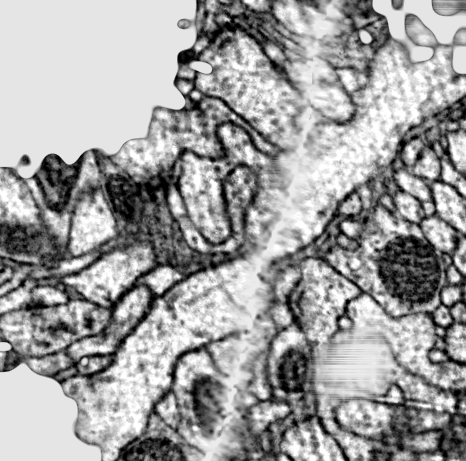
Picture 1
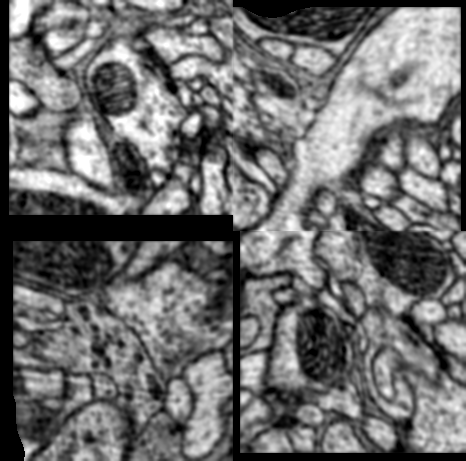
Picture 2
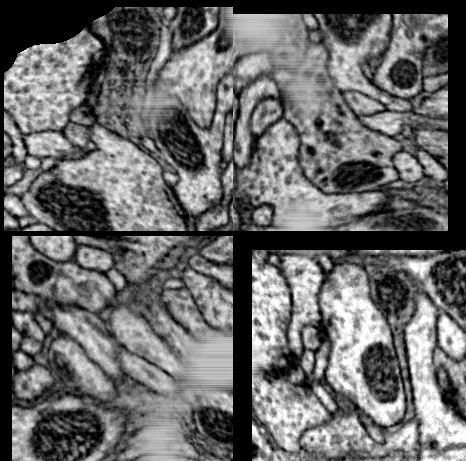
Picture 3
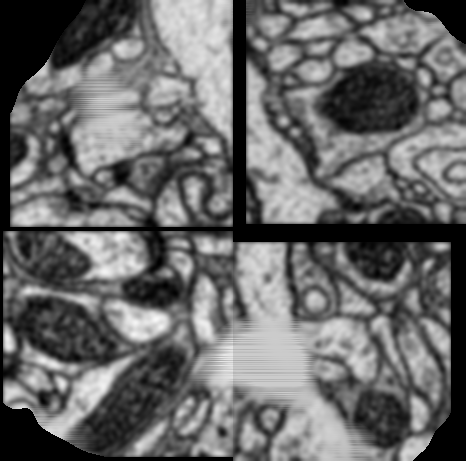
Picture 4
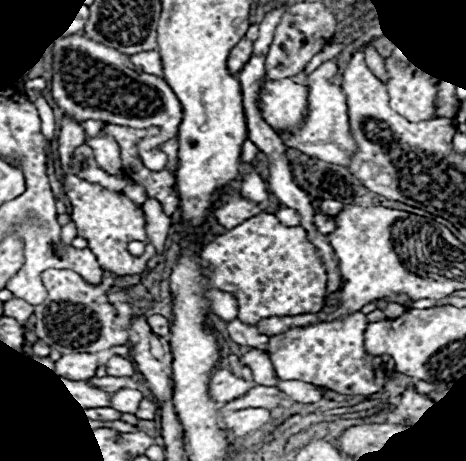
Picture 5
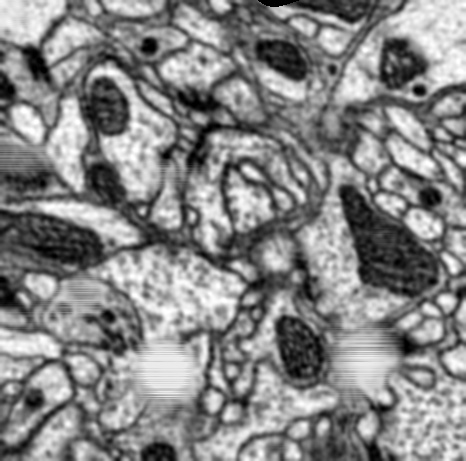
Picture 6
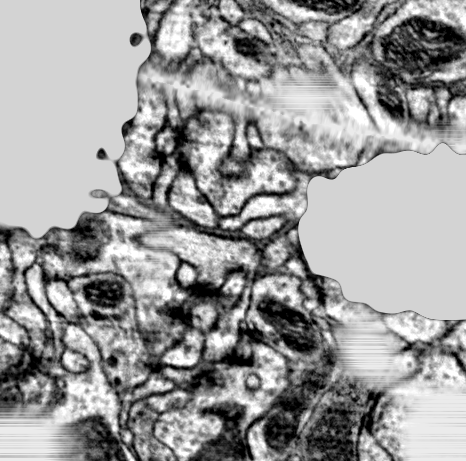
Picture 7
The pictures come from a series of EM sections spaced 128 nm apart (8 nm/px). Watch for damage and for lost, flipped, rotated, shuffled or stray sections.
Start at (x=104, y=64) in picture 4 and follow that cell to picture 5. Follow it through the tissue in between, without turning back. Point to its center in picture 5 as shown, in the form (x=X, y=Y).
(x=368, y=441)

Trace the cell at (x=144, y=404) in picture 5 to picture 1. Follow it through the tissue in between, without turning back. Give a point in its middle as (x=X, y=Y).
(x=412, y=151)

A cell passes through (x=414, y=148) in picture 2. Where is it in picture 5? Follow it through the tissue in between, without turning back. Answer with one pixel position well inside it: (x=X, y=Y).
(x=127, y=399)

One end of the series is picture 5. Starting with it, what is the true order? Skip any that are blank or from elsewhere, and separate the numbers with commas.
5, 1, 4, 2, 6, 3, 7

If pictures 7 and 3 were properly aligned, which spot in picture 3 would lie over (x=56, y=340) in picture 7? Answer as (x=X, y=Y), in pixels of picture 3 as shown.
(x=398, y=125)

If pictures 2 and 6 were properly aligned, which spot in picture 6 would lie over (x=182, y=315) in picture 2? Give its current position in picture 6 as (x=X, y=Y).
(x=180, y=293)

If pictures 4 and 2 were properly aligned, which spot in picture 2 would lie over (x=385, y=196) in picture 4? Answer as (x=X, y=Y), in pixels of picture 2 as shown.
(x=339, y=310)

